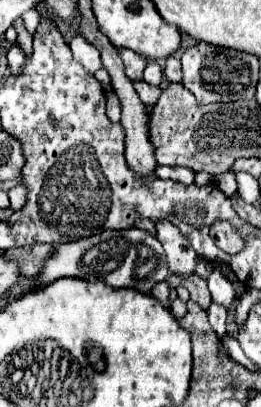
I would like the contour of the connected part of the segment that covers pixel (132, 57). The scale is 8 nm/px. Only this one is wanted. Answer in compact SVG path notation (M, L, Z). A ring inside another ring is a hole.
M118 49L118 55L120 55L120 59L124 61L124 71L126 71L126 75L128 75L132 81L140 79L140 77L142 77L142 71L144 71L144 67L146 67L146 59L140 57L138 53L130 51L130 49Z

